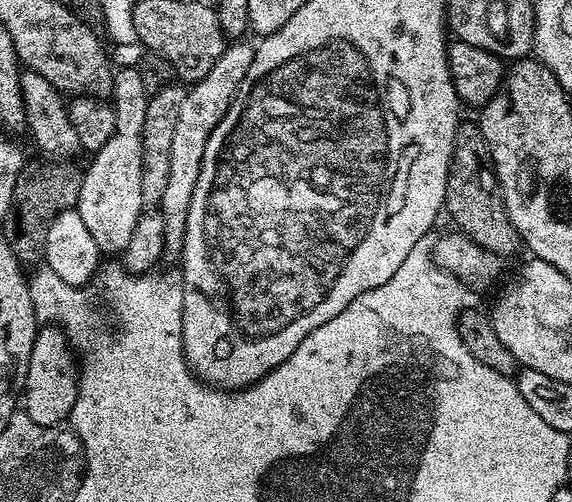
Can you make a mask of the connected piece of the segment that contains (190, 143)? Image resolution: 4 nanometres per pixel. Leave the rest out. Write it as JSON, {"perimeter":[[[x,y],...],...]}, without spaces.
{"perimeter":[[[235,40],[224,45],[217,64],[213,64],[213,68],[209,68],[209,72],[205,72],[205,76],[187,90],[185,100],[181,103],[181,113],[177,116],[177,128],[173,132],[169,181],[165,184],[165,192],[157,207],[158,213],[162,214],[165,220],[163,248],[168,255],[178,255],[182,251],[183,237],[187,231],[189,204],[193,200],[193,188],[197,188],[197,176],[201,176],[205,144],[209,144],[209,136],[213,136],[213,128],[221,124],[225,112],[235,99],[241,80],[245,80],[245,72],[249,72],[249,64],[253,64],[256,43],[247,41]]]}

